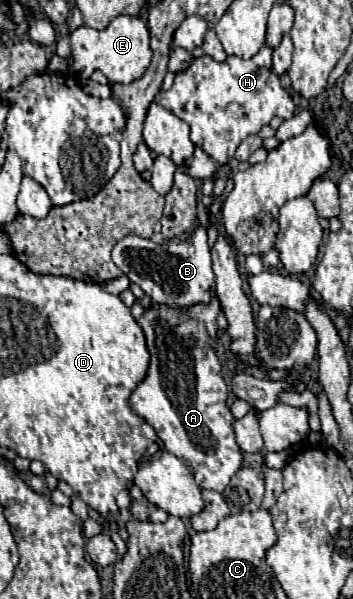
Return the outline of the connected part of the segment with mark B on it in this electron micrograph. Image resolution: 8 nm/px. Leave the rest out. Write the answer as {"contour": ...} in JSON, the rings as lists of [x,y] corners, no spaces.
{"contour":[[[202,226],[194,228],[188,240],[168,242],[164,248],[154,248],[152,240],[144,240],[140,236],[126,236],[114,246],[112,260],[130,278],[130,282],[138,284],[154,302],[190,308],[196,304],[208,304],[212,300],[214,272],[206,240],[206,228]]]}

